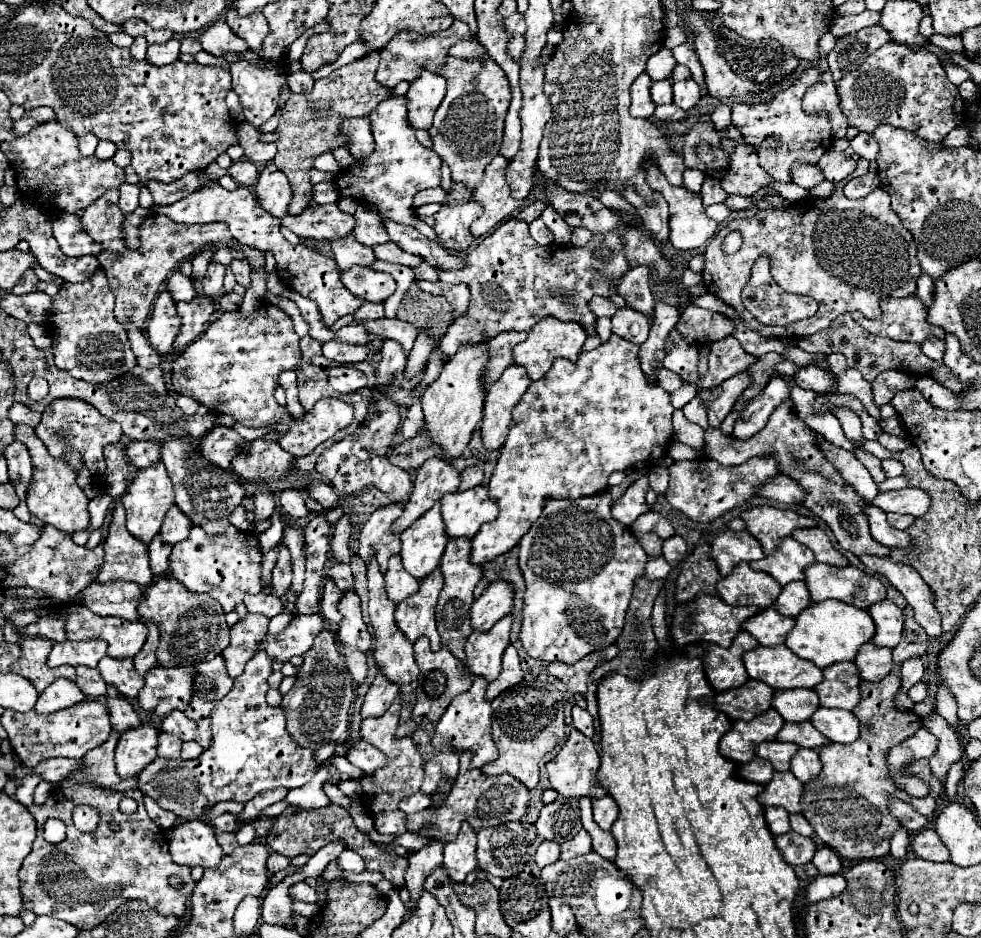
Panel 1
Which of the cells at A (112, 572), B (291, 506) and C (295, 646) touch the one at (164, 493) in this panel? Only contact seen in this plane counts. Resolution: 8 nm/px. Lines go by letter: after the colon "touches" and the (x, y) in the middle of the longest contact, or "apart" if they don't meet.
A: touches (127, 528)
B: apart
C: apart

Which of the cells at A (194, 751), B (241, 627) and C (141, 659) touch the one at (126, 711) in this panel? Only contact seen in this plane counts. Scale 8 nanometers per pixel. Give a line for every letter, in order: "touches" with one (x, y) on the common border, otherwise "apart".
A: apart
B: apart
C: apart

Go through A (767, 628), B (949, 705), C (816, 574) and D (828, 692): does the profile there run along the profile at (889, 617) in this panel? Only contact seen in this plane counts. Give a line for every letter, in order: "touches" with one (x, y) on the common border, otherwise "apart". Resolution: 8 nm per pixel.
A: apart
B: apart
C: touches (877, 602)
D: apart

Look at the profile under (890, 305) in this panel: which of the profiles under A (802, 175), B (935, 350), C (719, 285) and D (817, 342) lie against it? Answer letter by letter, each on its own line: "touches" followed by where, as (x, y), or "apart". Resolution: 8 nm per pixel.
A: apart
B: touches (931, 337)
C: touches (880, 306)
D: touches (881, 336)

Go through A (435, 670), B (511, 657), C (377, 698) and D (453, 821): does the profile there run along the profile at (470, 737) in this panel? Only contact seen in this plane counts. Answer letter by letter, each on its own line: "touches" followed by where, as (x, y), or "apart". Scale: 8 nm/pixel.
A: touches (453, 698)
B: touches (485, 693)
C: apart
D: touches (471, 759)

